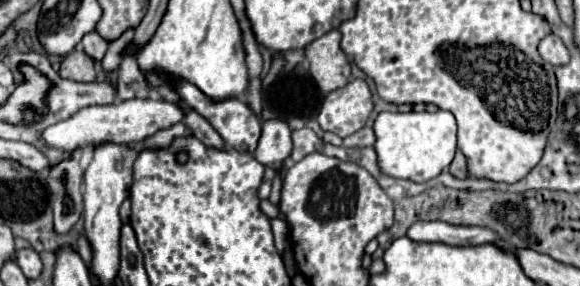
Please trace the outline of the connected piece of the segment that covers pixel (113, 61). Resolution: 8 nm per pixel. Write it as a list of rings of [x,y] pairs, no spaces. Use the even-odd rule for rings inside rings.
[[[131,28],[123,33],[119,39],[110,43],[107,52],[102,59],[103,69],[107,73],[119,68],[123,54],[129,43],[133,40],[133,32],[135,32],[135,29]]]

